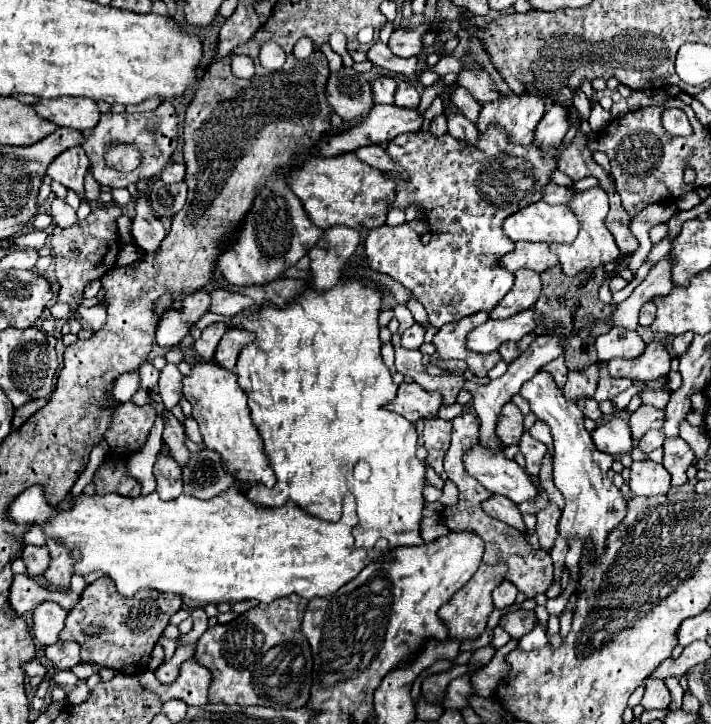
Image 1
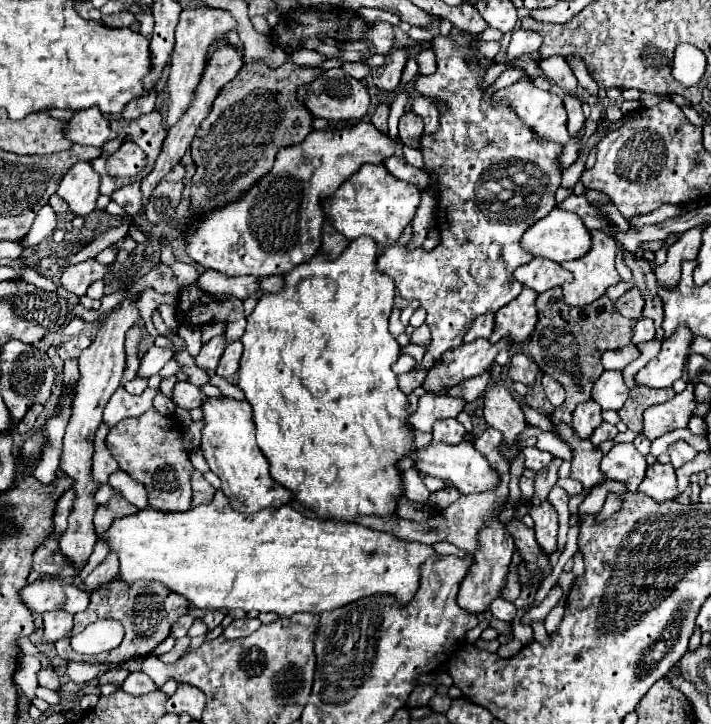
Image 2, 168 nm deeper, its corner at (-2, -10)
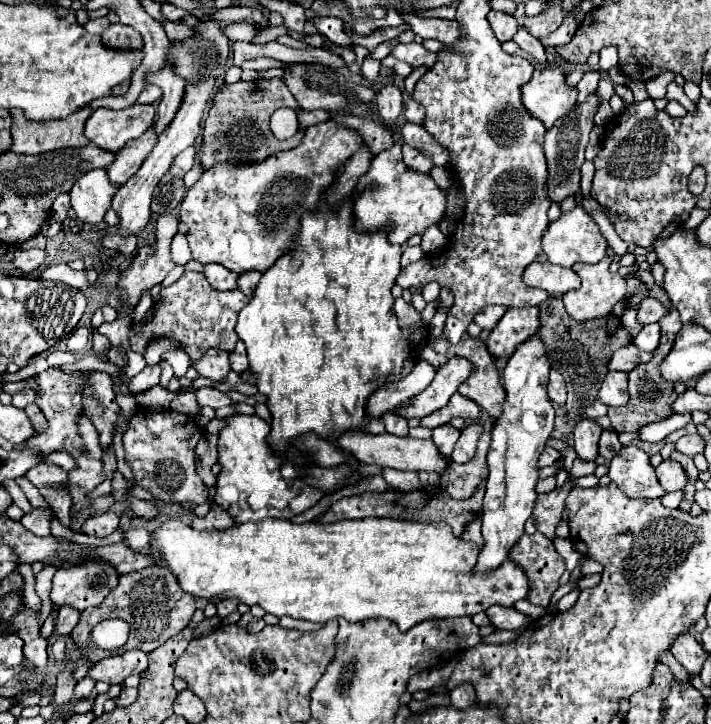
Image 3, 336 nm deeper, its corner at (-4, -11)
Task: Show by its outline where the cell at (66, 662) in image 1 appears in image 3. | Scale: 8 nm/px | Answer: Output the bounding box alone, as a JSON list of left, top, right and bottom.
[86,651,148,685]

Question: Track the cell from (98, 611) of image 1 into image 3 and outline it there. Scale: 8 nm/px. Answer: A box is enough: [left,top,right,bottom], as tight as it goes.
[70,565,196,663]

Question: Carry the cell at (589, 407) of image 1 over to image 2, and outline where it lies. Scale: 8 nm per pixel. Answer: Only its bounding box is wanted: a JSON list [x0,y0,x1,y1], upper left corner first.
[590,422,618,446]

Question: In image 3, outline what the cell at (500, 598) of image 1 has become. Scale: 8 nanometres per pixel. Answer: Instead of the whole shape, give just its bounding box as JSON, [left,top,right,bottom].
[486,605,528,631]

